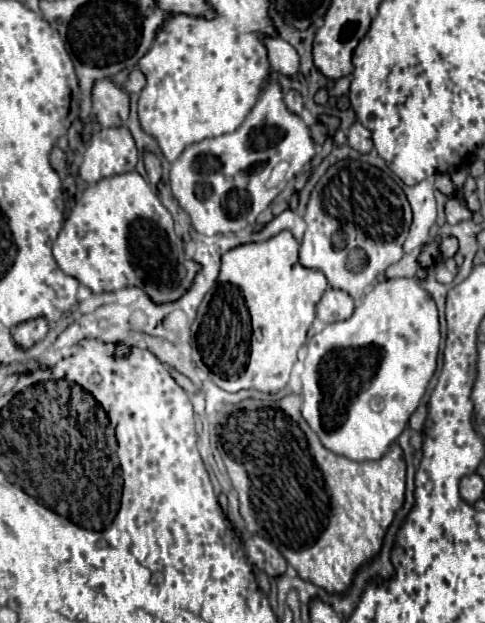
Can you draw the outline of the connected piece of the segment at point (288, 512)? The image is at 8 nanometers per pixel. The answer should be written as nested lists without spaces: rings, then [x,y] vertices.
[[[286,395],[284,399],[278,399],[278,401],[256,401],[256,399],[246,399],[234,407],[224,407],[222,411],[222,417],[220,417],[220,443],[218,443],[218,449],[220,449],[220,455],[224,459],[224,465],[228,469],[228,475],[230,475],[230,481],[234,485],[234,489],[238,491],[238,497],[240,497],[240,515],[242,519],[246,521],[246,527],[250,529],[250,533],[258,533],[266,539],[270,539],[270,543],[274,543],[278,547],[278,551],[284,555],[284,559],[298,571],[298,575],[322,589],[326,589],[330,595],[344,595],[354,579],[354,575],[358,573],[358,569],[362,565],[366,565],[368,561],[372,561],[382,545],[384,545],[384,539],[386,539],[386,533],[388,533],[388,527],[392,525],[394,521],[394,515],[402,509],[404,505],[404,493],[406,493],[406,463],[404,463],[404,457],[402,457],[402,449],[398,447],[398,443],[394,443],[390,447],[390,451],[378,459],[378,461],[350,461],[346,457],[340,457],[332,451],[328,451],[318,435],[308,427],[308,423],[304,421],[304,417],[300,415],[300,407],[302,407],[302,399],[298,395]]]

